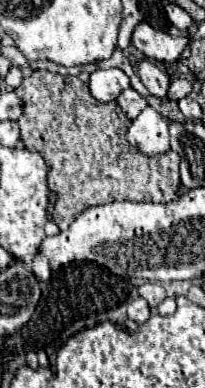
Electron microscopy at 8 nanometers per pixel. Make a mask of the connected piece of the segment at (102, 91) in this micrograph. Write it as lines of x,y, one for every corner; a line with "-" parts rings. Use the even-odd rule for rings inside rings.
97,69
89,79
91,95
103,103
115,101
117,95
129,87
129,77
121,69

